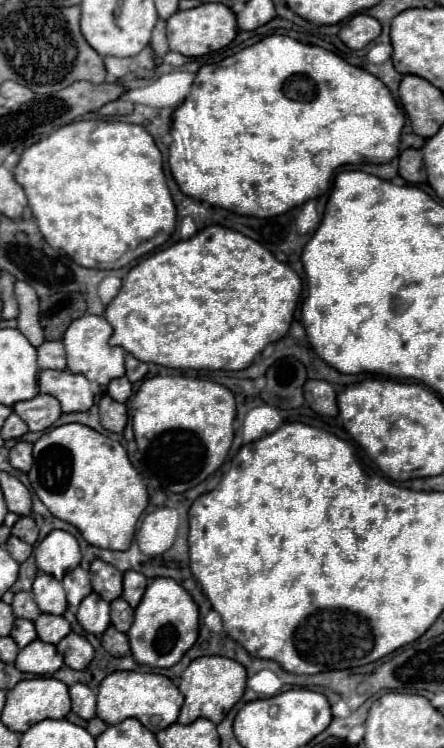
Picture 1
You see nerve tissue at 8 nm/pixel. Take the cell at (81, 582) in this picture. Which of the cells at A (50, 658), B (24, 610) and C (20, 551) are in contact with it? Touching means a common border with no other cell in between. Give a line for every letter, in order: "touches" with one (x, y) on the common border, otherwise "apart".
A: apart
B: apart
C: apart

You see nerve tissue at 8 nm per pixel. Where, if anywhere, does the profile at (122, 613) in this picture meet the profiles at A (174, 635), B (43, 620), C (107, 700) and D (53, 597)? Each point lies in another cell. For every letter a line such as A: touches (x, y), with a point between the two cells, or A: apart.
A: touches (131, 622)
B: apart
C: apart
D: apart

